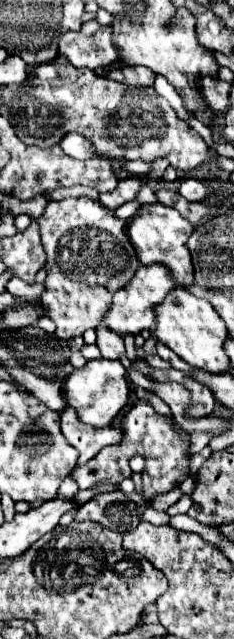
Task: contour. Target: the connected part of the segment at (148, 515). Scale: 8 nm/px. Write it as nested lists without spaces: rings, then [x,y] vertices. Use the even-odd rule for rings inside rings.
[[[147,507],[145,511],[143,511],[143,515],[141,515],[145,521],[149,521],[149,523],[153,523],[153,525],[159,525],[159,523],[165,523],[165,521],[169,521],[169,515],[167,513],[157,513],[153,507]]]

